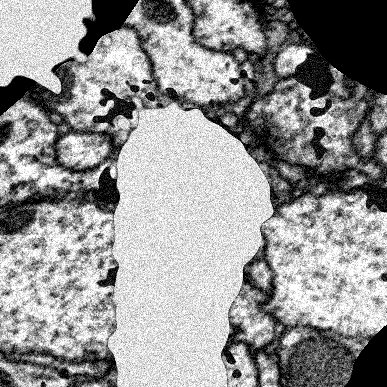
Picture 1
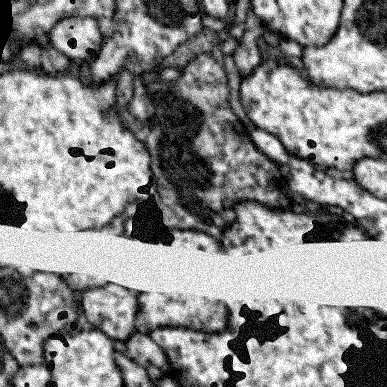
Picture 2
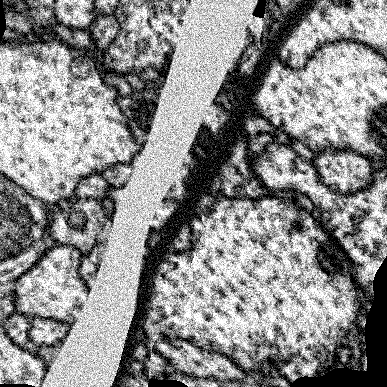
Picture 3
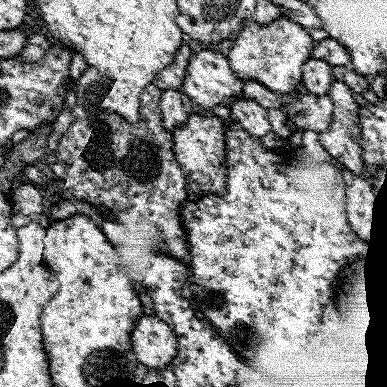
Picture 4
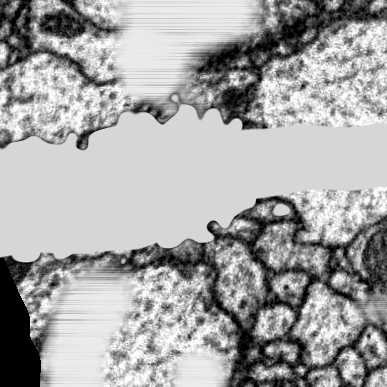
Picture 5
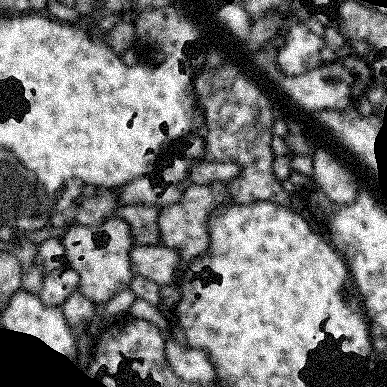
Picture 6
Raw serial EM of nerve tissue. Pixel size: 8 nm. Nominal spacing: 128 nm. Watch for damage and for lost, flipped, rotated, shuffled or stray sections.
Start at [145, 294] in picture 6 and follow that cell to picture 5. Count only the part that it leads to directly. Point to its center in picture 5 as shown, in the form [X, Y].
[286, 350]

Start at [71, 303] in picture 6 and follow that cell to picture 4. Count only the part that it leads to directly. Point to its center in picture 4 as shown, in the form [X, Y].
[312, 113]

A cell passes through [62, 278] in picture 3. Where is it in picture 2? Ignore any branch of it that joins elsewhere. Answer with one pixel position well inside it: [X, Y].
[83, 367]

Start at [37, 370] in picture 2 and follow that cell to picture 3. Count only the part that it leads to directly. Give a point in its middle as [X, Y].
[7, 271]

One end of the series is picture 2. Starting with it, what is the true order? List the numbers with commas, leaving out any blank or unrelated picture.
2, 4, 3, 1, 5, 6

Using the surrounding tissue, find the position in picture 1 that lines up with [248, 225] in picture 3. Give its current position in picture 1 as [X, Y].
[103, 245]

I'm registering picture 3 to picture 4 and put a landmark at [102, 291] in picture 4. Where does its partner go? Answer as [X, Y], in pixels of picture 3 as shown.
[300, 111]

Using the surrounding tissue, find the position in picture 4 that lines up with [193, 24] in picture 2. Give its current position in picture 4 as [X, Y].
[13, 132]

